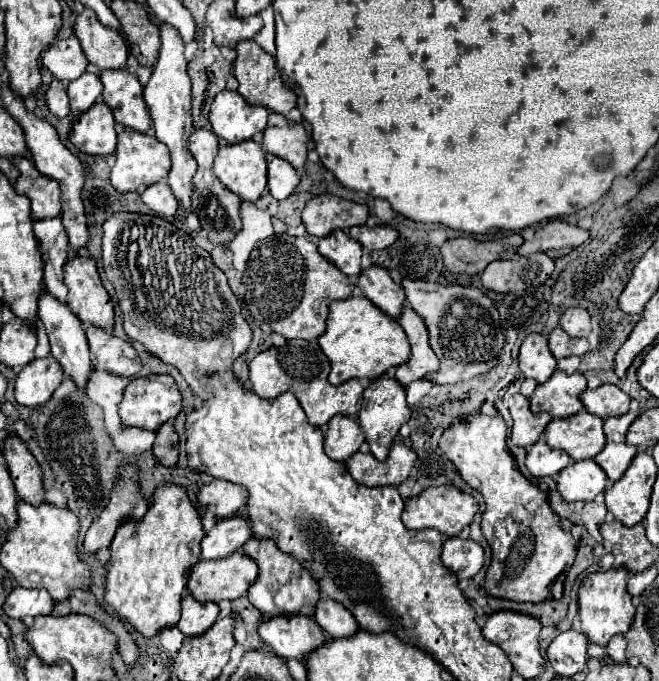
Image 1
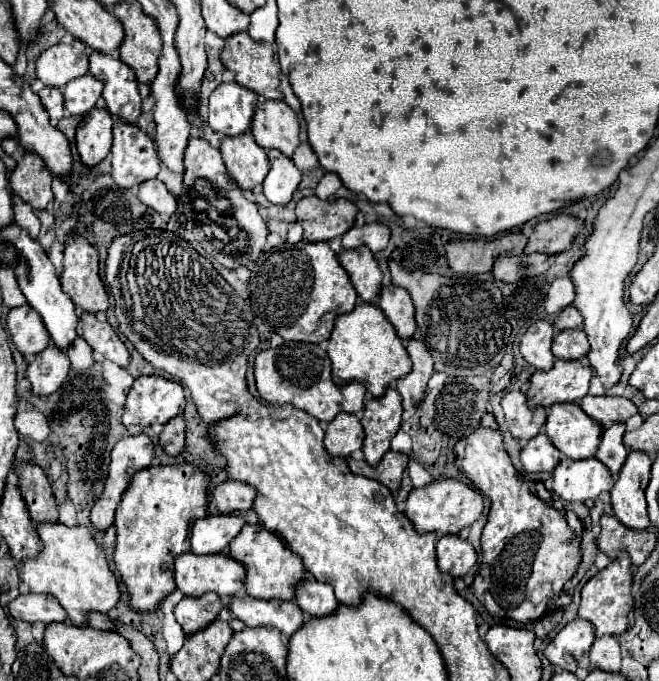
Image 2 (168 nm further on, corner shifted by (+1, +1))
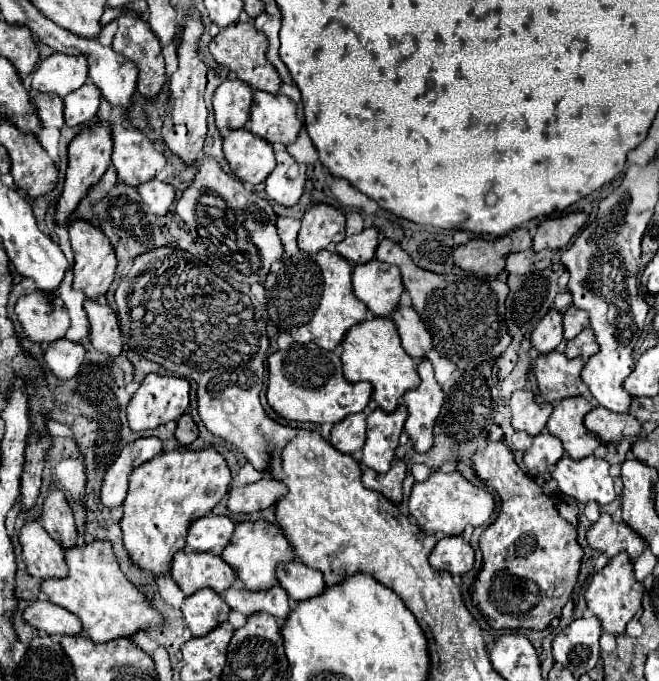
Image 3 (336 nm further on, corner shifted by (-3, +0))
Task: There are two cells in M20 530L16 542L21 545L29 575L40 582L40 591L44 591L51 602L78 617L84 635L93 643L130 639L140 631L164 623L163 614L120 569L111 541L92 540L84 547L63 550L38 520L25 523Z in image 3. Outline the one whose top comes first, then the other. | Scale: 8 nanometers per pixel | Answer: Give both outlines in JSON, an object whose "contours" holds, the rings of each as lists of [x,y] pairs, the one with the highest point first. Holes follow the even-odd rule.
{"contours":[[[[31,520],[20,529],[16,542],[21,545],[27,571],[38,582],[65,578],[69,569],[65,550],[43,529],[38,520]]],[[[92,540],[87,541],[84,547],[76,546],[65,550],[65,559],[69,569],[69,574],[65,578],[51,578],[40,582],[40,591],[48,595],[49,600],[67,609],[78,617],[84,635],[87,635],[93,643],[103,643],[115,641],[121,638],[133,638],[140,631],[144,631],[151,626],[158,626],[164,623],[164,616],[161,614],[145,595],[137,589],[137,586],[125,576],[120,569],[119,562],[113,552],[111,541]]]]}

